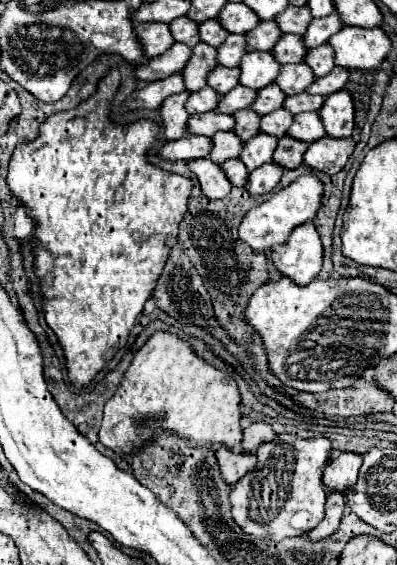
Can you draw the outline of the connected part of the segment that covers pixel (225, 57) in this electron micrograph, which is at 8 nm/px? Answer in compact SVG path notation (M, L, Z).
M231 34L221 46L219 46L219 56L217 62L221 66L233 68L239 66L239 60L245 56L247 52L247 36L243 34Z

